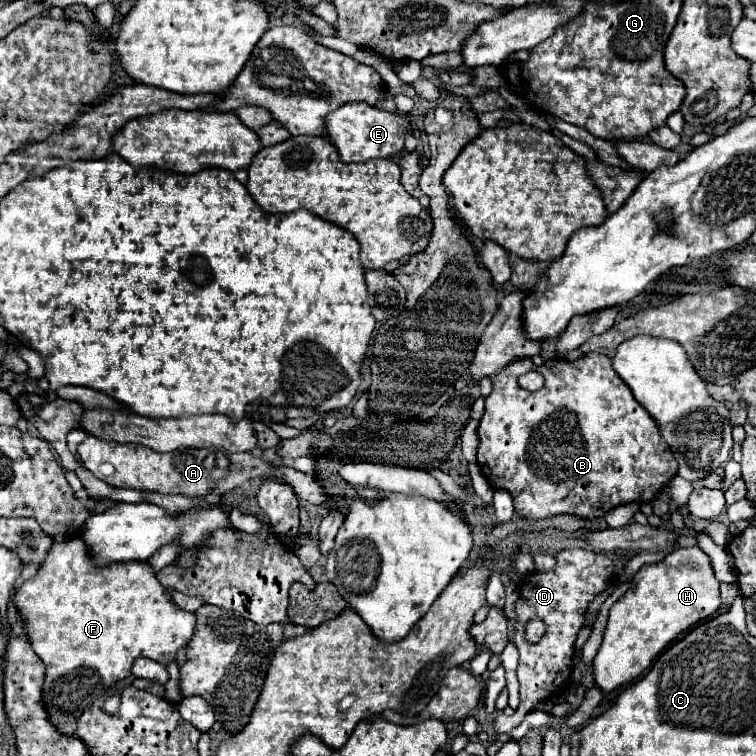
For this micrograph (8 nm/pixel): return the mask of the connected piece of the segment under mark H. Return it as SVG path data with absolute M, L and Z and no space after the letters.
M698 547L676 549L654 565L644 565L632 579L628 591L612 605L604 641L594 657L596 685L612 691L642 677L660 651L680 633L720 607L720 583L710 565L710 557Z

